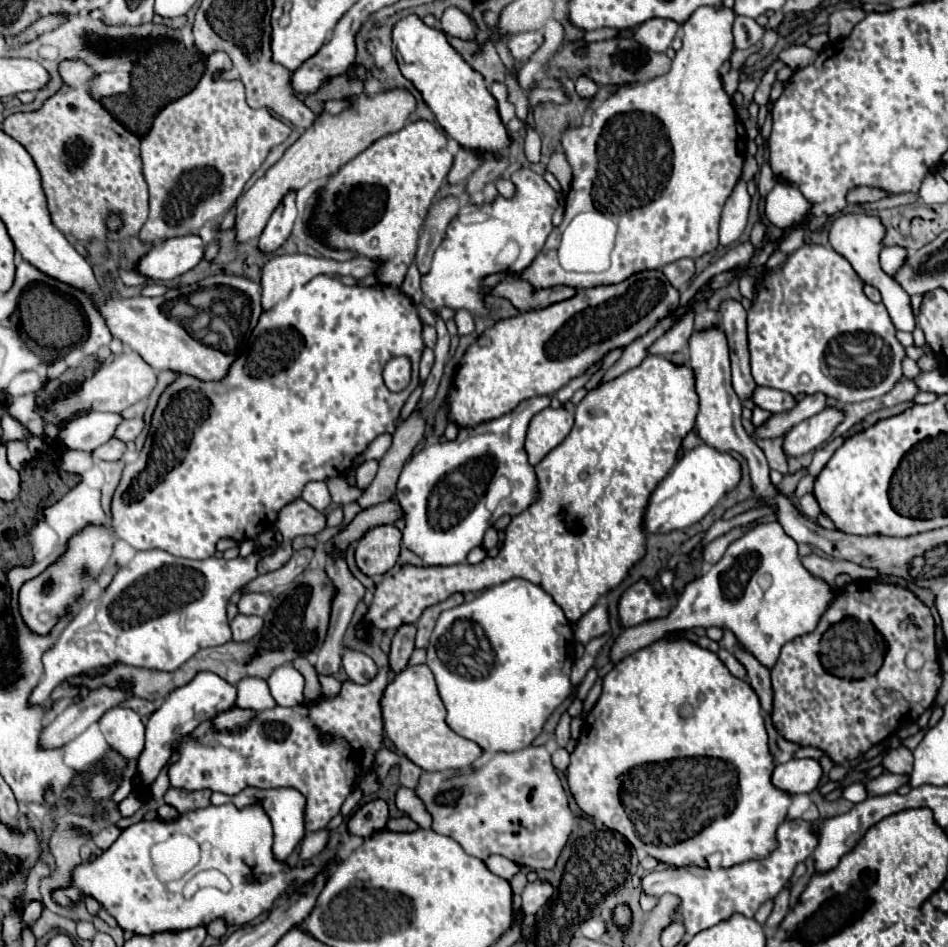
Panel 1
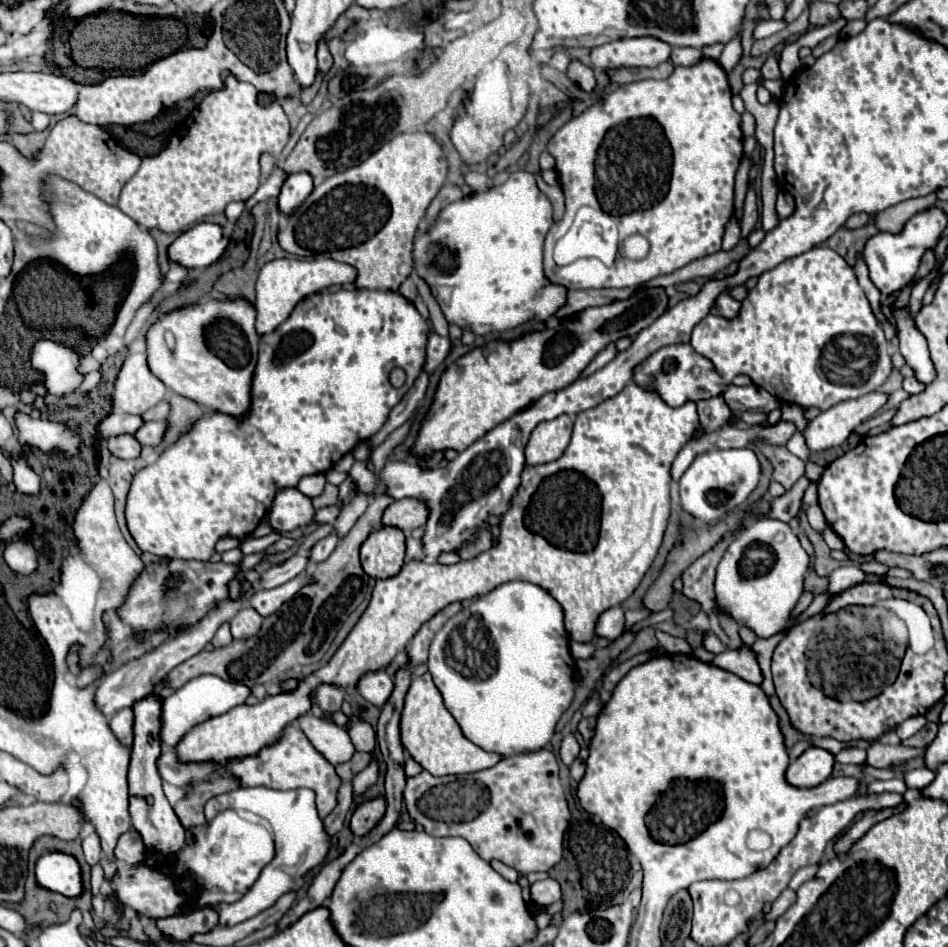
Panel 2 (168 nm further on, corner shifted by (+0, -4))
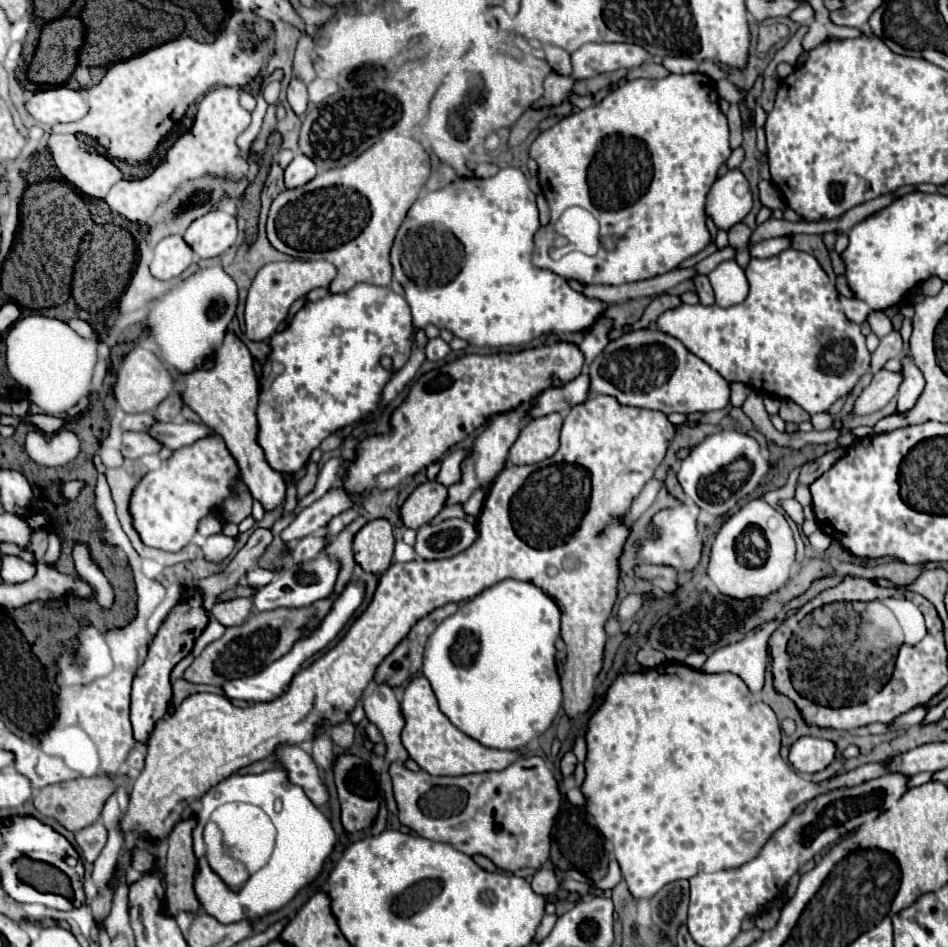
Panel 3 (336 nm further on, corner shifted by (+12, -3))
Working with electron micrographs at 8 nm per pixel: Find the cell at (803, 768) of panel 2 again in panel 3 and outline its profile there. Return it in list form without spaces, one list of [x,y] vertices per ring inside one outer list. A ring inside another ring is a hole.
[[[803,736],[793,744],[789,752],[789,762],[799,772],[813,774],[813,772],[825,770],[835,760],[835,752],[837,752],[835,742],[825,740],[825,738]]]

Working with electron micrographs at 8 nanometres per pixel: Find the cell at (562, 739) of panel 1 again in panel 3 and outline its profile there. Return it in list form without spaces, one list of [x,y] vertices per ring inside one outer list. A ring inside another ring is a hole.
[[[567,752],[561,760],[561,772],[565,778],[571,778],[573,776],[573,770],[575,770],[575,764],[577,764],[577,758],[573,752]]]

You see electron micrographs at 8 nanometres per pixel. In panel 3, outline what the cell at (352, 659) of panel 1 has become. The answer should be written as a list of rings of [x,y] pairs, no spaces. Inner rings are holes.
[[[377,686],[369,698],[363,698],[363,708],[367,718],[381,730],[385,738],[385,762],[405,762],[409,758],[407,750],[401,744],[401,730],[405,726],[405,718],[393,690],[389,686]]]

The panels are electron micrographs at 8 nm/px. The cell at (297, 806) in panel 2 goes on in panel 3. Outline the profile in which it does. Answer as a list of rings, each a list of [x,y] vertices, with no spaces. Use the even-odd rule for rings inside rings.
[[[283,766],[261,772],[261,774],[233,774],[213,786],[201,800],[195,810],[197,814],[197,826],[193,830],[193,842],[195,842],[195,856],[197,856],[197,872],[195,872],[195,894],[205,908],[207,914],[217,918],[221,924],[233,924],[233,922],[257,922],[259,918],[281,910],[287,902],[295,898],[295,894],[305,888],[323,868],[325,860],[329,858],[337,838],[331,828],[329,818],[313,806],[313,802],[307,798],[301,786],[295,786],[289,782],[289,774]],[[227,802],[249,802],[267,812],[267,816],[275,824],[275,850],[271,860],[255,874],[249,876],[249,880],[239,888],[231,890],[217,872],[211,870],[207,856],[205,856],[205,844],[203,844],[203,828],[209,822],[211,812]]]

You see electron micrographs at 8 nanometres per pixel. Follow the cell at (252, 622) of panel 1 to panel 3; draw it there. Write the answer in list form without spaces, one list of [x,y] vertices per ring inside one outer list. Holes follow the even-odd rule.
[[[231,598],[231,600],[215,602],[215,606],[211,608],[211,614],[223,626],[239,626],[239,622],[245,622],[251,610],[253,610],[253,602],[249,598]]]

